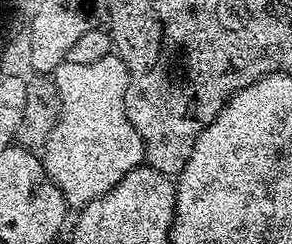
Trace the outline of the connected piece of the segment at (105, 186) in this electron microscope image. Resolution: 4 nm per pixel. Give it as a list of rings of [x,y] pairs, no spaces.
[[[116,54],[96,58],[96,62],[68,62],[67,60],[52,73],[56,90],[60,94],[62,117],[56,122],[52,134],[48,134],[48,142],[40,150],[44,170],[50,180],[62,191],[62,197],[71,209],[77,210],[88,202],[108,194],[124,174],[134,168],[143,167],[146,155],[144,142],[140,134],[136,134],[136,126],[128,122],[124,94],[128,90],[128,70],[124,62]]]

